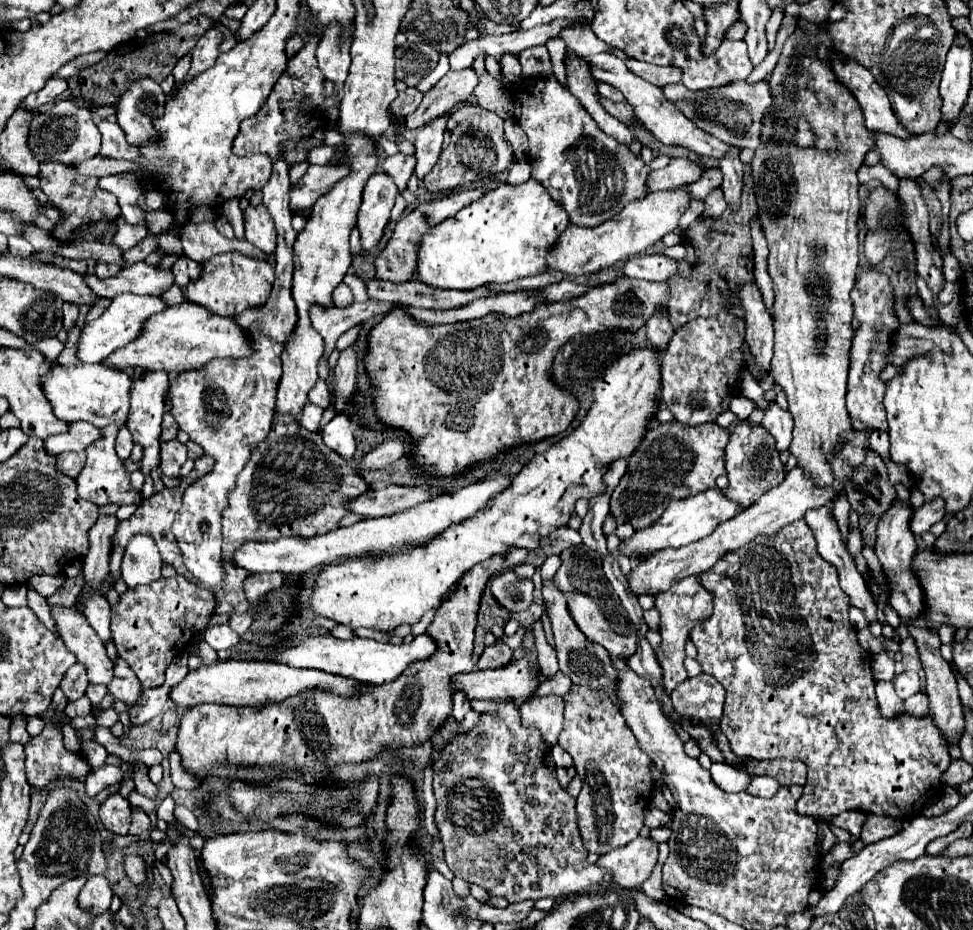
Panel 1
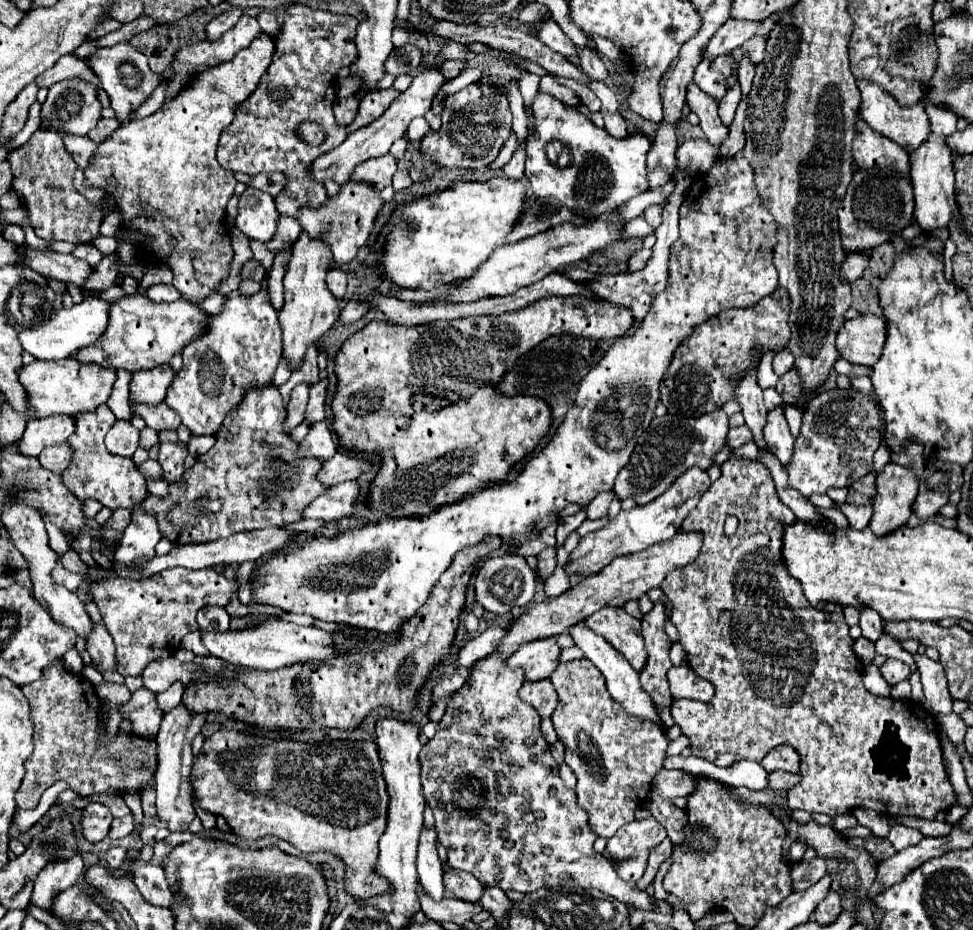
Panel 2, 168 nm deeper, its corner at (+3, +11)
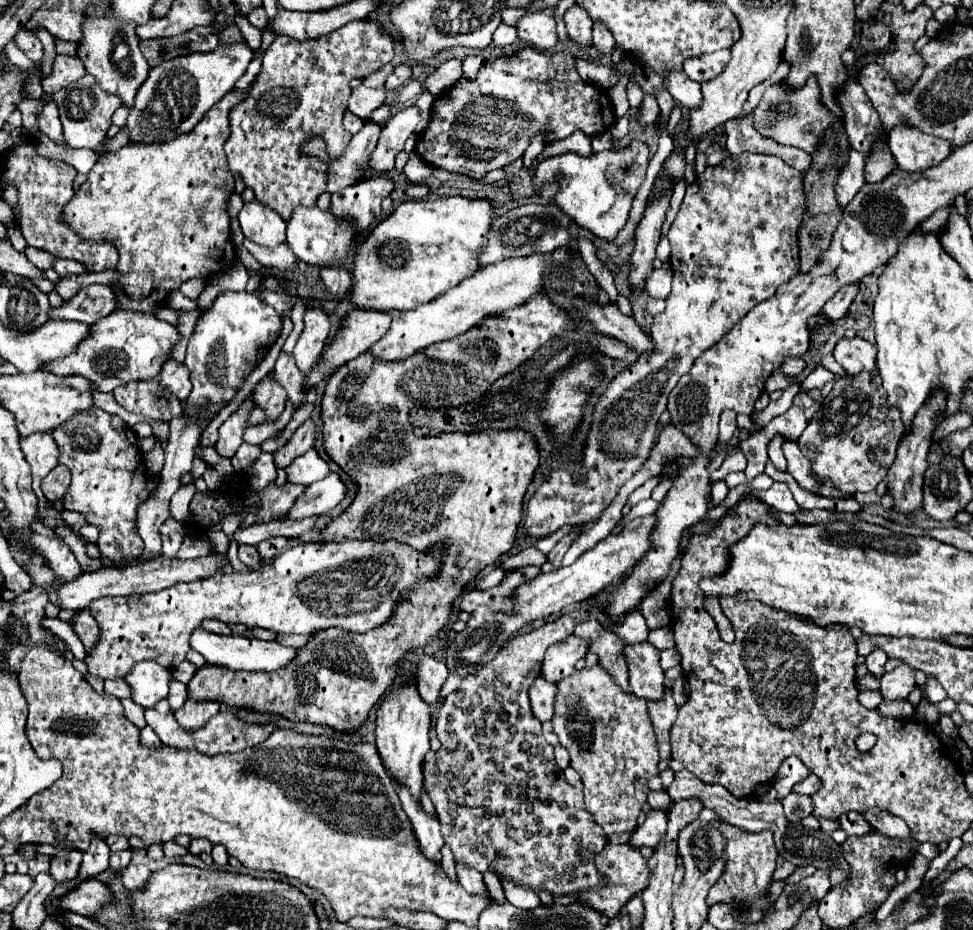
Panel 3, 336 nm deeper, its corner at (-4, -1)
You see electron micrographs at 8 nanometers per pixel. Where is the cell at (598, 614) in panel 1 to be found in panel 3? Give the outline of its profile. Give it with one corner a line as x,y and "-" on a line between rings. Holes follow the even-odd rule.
650,643
626,645
626,661
630,669
632,693
648,701
660,701
664,697
664,671
660,667
660,651

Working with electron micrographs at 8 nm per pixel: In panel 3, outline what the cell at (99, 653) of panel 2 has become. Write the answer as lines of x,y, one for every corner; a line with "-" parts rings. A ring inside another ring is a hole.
88,607
78,611
70,623
72,623
72,629
76,631
76,635
80,637
80,641
84,643
84,647
92,649
96,645
96,641
98,641
100,631
98,631
98,625
96,625
94,617
90,615

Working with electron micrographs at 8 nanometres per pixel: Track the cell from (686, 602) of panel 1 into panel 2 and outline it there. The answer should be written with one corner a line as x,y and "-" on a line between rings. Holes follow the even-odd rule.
657,601
653,609
643,617
643,639
645,639
645,649
647,649
647,663
639,671
641,675
641,685
645,691
651,695
653,703
661,711
661,719
665,727
673,727
673,717
671,717
671,703
673,697
669,693
669,681
667,681
667,671
673,667
669,659
671,651
671,639
665,635
665,623
669,621
667,605

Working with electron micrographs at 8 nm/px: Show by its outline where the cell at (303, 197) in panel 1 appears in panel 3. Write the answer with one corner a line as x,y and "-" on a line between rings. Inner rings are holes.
416,105
398,111
382,129
378,145
374,153
370,155
370,167
366,171
366,177
374,175
376,171
386,173
394,167
394,157
404,149
406,139
418,129
420,123
420,111

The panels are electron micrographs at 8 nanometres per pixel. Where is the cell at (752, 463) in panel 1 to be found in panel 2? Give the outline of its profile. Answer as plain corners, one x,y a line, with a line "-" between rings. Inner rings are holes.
731,455
721,465
721,471
723,471
723,475
709,487
705,497
701,497
699,505
689,513
689,517
683,523
683,531
703,531
705,533
705,543
703,543
697,561
695,561
695,569
689,563
677,571
671,571
665,577
665,583
661,583
663,593
673,603
671,621
679,629
681,645
687,651
687,663
695,669
697,675
701,675
703,679
707,679
715,685
715,697
709,703
673,701
673,705
671,705
671,715
675,719
675,723
681,727
681,733
691,739
693,755
709,759
715,765
731,765
733,761
741,761
741,759
761,761
773,747
787,743
787,745
795,747
797,753
801,755
801,783
797,783
797,787
793,787
789,793
789,807
791,809
803,809
809,813
825,813
829,817
837,817
837,815
849,813
853,807
867,807
877,813
887,813
887,815
897,815
897,817
911,815
911,817
921,817
921,819
935,819
935,815
939,811
945,811
955,803
955,793
953,793
951,783
945,775
941,739
937,733
935,719
925,709
921,709
921,705
917,705
913,701
881,699
881,697
871,695
865,689
863,679
861,679
863,665
853,651
853,639
849,635
849,625
843,619
843,607
837,607
837,603
823,603
821,607
813,607
805,599
805,595
801,591
801,583
797,583
797,579
793,579
789,575
789,571
783,563
783,555
781,555
783,527
785,527
785,523
797,521
797,517
793,515
793,511
789,507
785,507
781,503
781,499
777,499
777,491
773,487
773,477
769,475
769,471
765,471
765,467
761,467
761,463
757,463
757,459
739,459
735,455
-
725,515
735,515
739,519
739,529
733,537
713,533
715,529
721,529
-
723,549
731,549
731,553
727,557
723,557
723,553
721,553

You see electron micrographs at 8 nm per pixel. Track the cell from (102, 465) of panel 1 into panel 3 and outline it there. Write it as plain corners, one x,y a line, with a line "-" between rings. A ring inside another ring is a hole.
92,407
92,411
80,411
80,415
74,415
72,419
68,419
68,423
62,423
60,427
52,429
52,437
56,439
56,445
60,445
58,461
64,463
72,473
72,483
62,503
64,509
82,513
88,525
100,529
98,549
104,559
120,561
122,557
138,557
144,549
144,543
140,543
140,535
136,535
136,507
144,503
144,499
148,499
148,489
146,467
134,431
118,415

